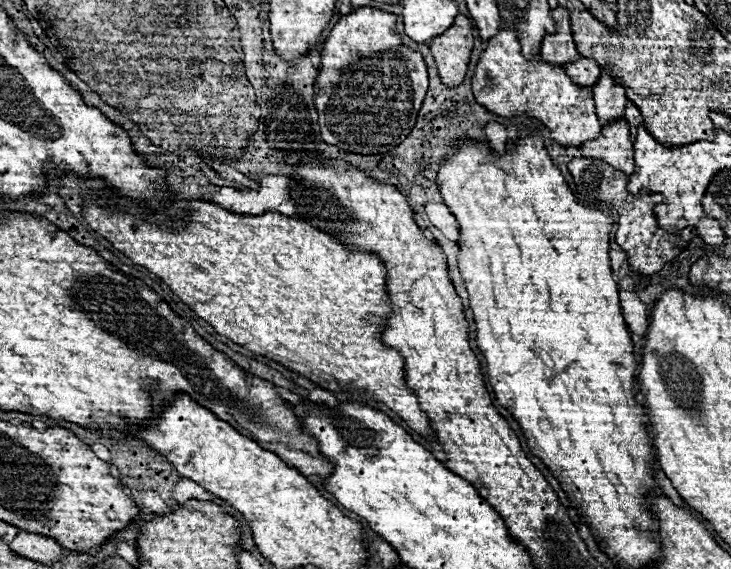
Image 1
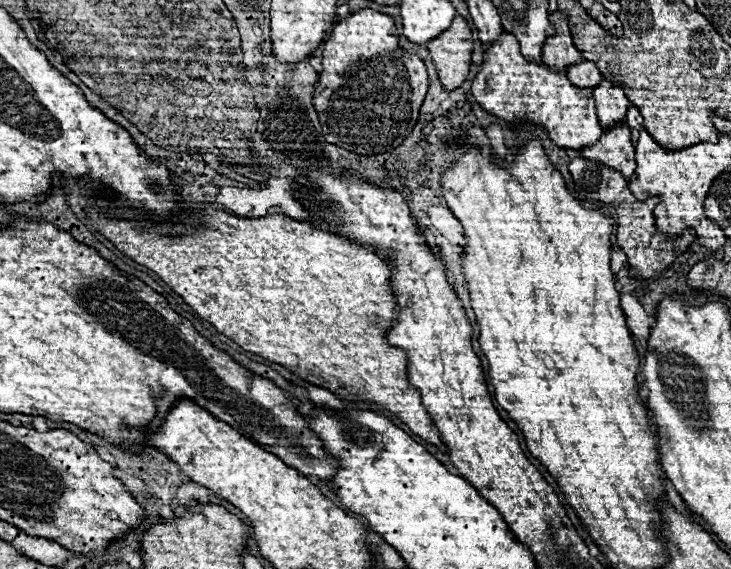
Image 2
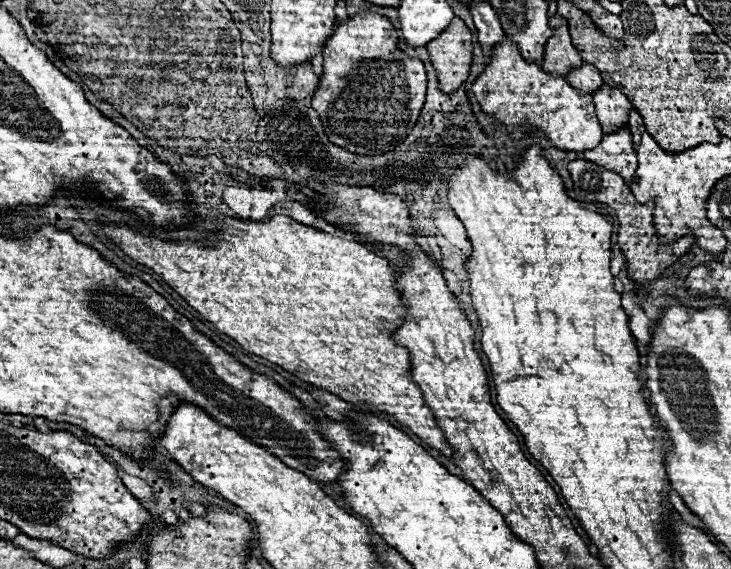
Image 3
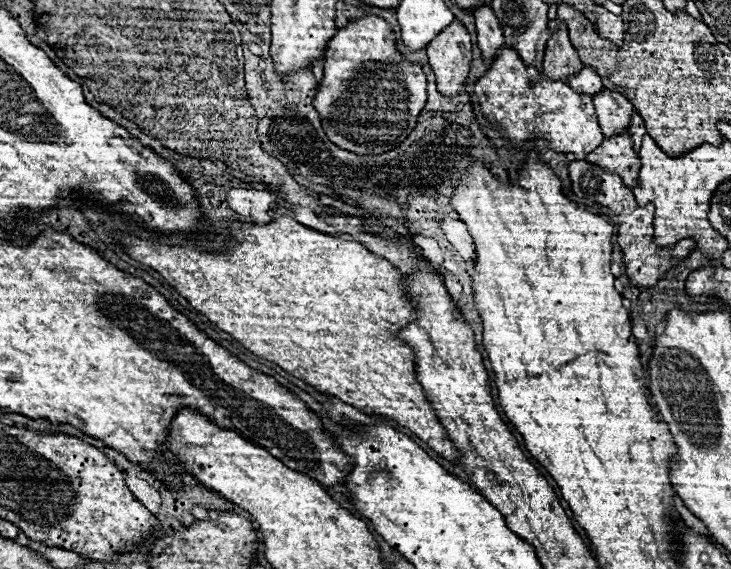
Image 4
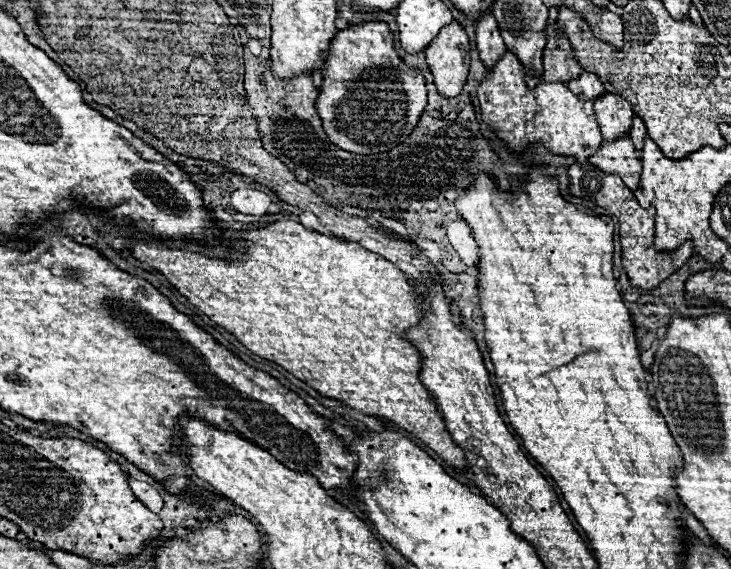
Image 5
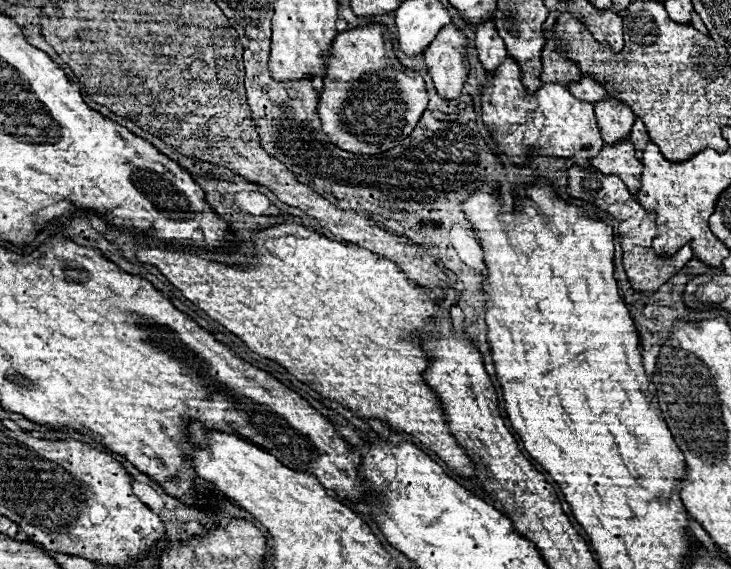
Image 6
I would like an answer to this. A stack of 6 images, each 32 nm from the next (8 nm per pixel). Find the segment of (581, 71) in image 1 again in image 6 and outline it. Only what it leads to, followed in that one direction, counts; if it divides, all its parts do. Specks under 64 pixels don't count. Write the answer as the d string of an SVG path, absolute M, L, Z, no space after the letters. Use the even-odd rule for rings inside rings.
M584 74L578 82L570 82L568 84L568 90L578 98L578 100L584 100L584 102L600 102L606 98L606 90L602 88L602 84L598 84L596 78Z

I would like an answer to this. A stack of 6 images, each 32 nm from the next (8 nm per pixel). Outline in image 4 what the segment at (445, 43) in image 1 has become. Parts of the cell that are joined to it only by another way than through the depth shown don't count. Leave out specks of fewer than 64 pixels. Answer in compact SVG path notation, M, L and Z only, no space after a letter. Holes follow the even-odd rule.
M452 20L428 46L428 62L436 74L438 90L444 96L454 96L468 78L472 62L472 42L466 26Z

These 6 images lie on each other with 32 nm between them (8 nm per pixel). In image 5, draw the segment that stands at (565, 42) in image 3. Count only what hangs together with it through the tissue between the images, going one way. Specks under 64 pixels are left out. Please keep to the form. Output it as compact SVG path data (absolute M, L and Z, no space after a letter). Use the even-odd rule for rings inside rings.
M554 32L548 38L544 50L544 74L542 80L546 82L570 82L570 78L578 78L582 66L574 58L572 46L564 32Z

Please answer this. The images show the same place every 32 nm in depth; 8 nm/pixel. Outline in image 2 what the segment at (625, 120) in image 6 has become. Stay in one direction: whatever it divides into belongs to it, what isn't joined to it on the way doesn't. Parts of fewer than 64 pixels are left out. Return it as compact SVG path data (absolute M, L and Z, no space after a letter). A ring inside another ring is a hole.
M602 78L602 82L594 88L594 100L596 100L596 114L604 128L612 128L614 124L626 120L626 110L630 102L624 96L624 90L614 86L610 80Z

